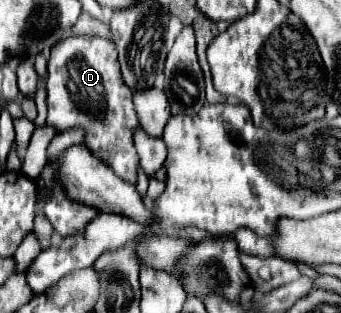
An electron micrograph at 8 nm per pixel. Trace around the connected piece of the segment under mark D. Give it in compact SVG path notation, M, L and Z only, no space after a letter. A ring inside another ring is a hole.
M75 36L65 38L53 48L47 78L47 126L53 126L57 132L83 128L83 144L93 156L107 164L121 180L137 184L139 156L133 146L133 134L139 128L139 118L133 108L131 92L121 80L117 50L111 40ZM89 110L97 110L97 114Z

